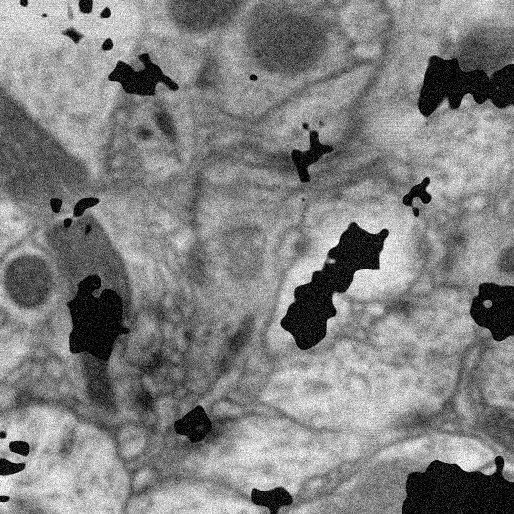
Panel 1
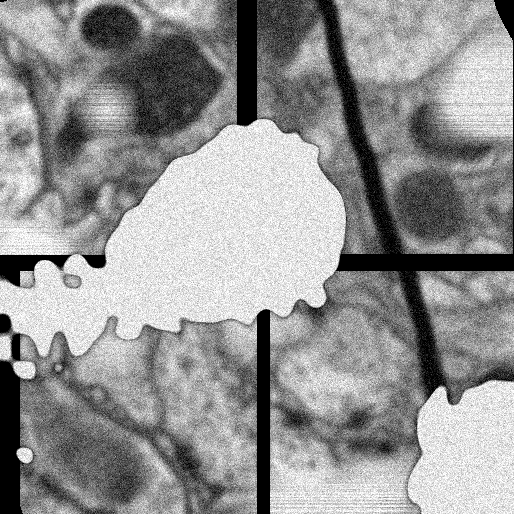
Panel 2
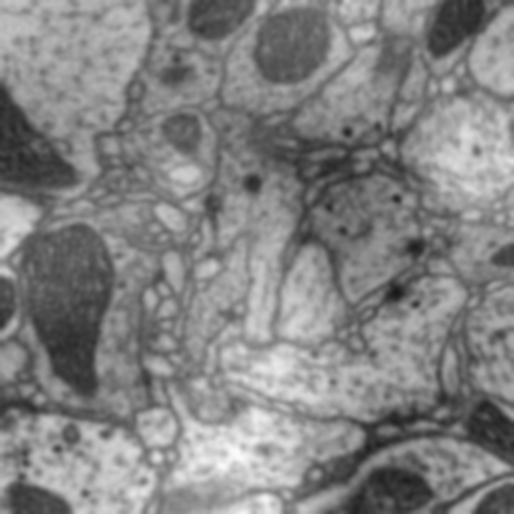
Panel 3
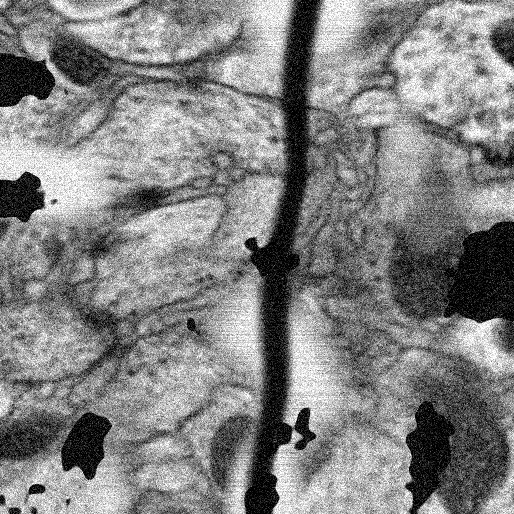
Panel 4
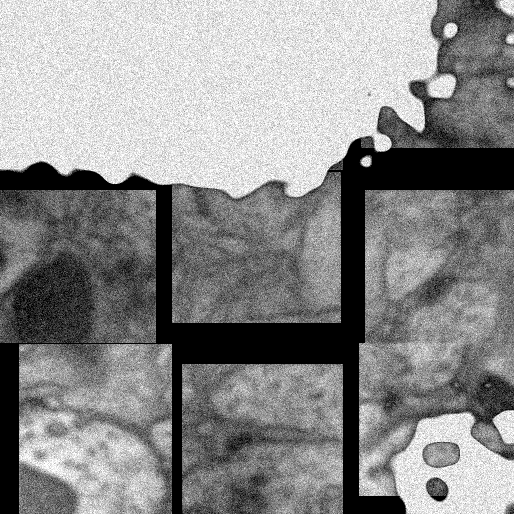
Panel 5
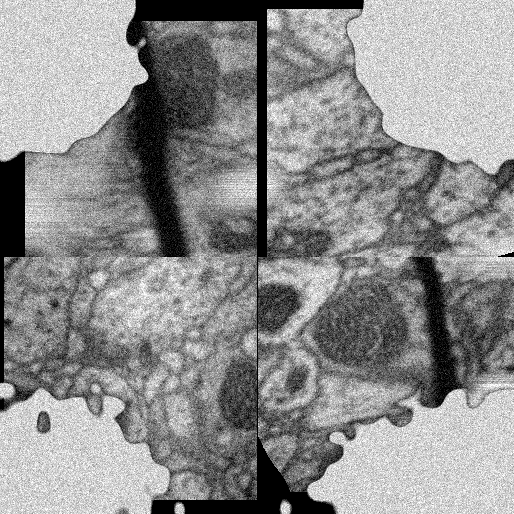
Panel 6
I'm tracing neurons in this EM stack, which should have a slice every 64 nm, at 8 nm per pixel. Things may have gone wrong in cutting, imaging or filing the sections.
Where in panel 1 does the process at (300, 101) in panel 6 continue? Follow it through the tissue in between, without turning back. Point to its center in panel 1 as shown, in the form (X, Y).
(411, 365)

